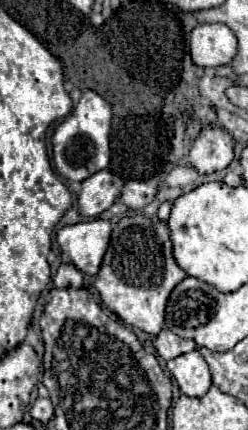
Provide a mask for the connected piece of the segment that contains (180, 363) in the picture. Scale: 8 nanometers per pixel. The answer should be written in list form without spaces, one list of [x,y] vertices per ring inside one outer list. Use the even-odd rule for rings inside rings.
[[[198,350],[182,354],[174,360],[168,360],[166,368],[176,378],[182,394],[186,396],[204,396],[212,386],[210,368],[206,366],[206,360],[200,356]]]

